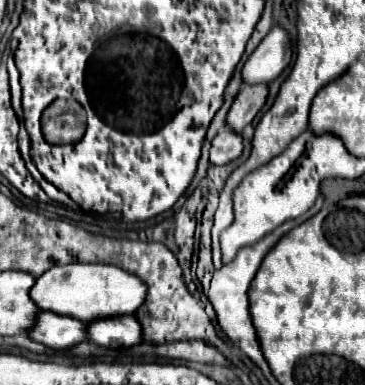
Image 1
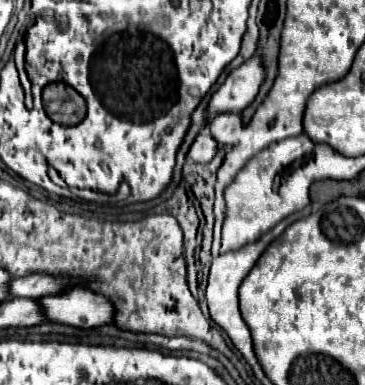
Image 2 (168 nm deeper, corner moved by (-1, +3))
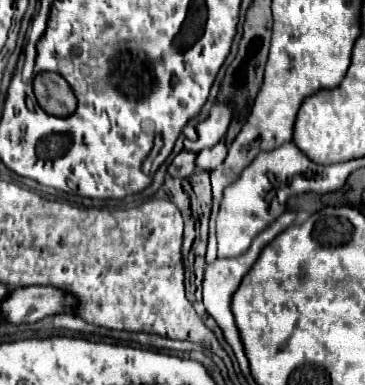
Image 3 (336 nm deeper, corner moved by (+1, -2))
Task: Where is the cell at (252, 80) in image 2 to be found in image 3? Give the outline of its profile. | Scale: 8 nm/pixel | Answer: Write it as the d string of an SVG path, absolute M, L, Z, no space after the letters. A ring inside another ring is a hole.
M214 103L208 117L202 119L198 125L196 125L196 133L198 133L198 139L196 141L186 141L184 143L184 149L186 151L194 151L194 153L200 153L202 149L208 149L212 147L216 141L220 141L224 135L226 135L226 129L232 121L232 115L234 115L234 105L230 103Z

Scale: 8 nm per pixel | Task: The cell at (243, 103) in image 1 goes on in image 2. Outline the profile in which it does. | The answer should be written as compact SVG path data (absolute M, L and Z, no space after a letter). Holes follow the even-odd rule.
M222 114L216 116L214 122L210 122L212 138L218 142L218 146L234 146L238 142L238 136L242 132L242 120L240 114Z

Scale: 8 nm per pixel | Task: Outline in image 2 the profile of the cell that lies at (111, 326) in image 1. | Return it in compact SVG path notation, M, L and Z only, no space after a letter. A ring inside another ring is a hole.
M74 286L60 296L44 296L38 300L44 316L50 322L68 324L74 328L96 328L112 324L114 308L110 300L84 286Z

